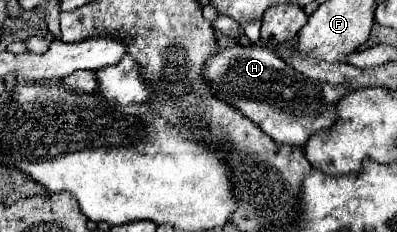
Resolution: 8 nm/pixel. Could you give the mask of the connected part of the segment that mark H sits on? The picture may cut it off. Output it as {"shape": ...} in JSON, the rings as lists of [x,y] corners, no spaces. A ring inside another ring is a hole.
{"shape":[[[234,46],[234,48],[224,48],[218,50],[210,60],[204,62],[202,76],[208,82],[212,94],[218,100],[224,100],[232,108],[240,110],[242,116],[252,120],[256,126],[260,126],[276,144],[288,144],[288,146],[298,146],[304,148],[316,132],[328,132],[334,128],[338,120],[336,104],[350,92],[348,86],[334,86],[334,84],[322,84],[316,80],[308,80],[302,74],[294,72],[284,60],[280,60],[272,50],[262,48],[262,46]]]}

